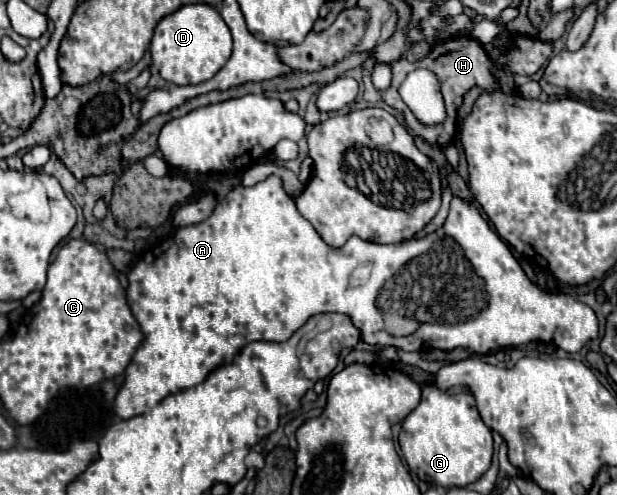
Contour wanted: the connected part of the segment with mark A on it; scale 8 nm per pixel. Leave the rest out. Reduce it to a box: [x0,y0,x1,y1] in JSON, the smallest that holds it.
[113,175,599,419]

